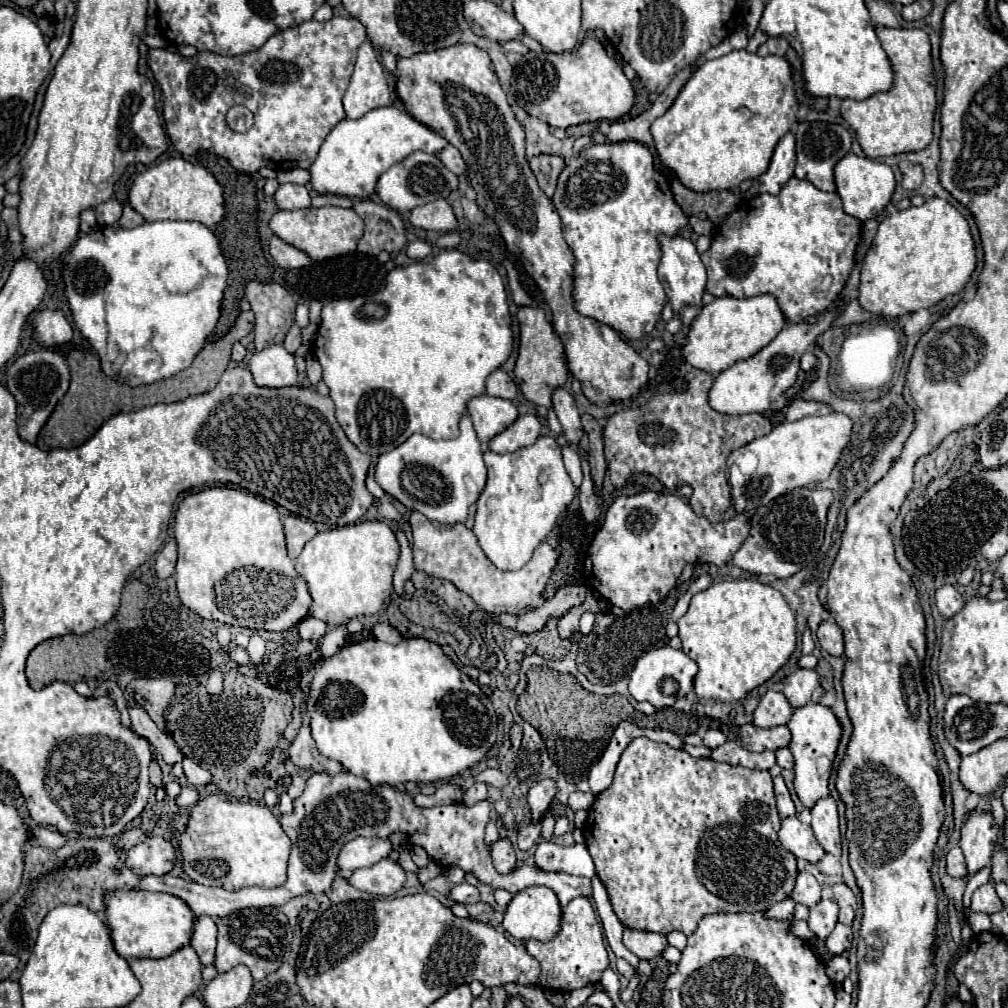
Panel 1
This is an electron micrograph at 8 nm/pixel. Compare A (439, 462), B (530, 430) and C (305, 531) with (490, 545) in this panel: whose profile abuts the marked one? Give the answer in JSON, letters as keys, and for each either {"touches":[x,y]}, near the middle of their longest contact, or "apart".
{"A":{"touches":[487,475]},"B":{"touches":[513,451]},"C":"apart"}

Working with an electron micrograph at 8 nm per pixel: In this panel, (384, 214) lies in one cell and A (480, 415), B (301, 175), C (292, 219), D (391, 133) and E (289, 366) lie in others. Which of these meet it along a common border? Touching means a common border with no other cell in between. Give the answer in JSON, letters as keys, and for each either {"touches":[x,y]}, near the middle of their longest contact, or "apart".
{"A":"apart","B":"apart","C":{"touches":[364,226]},"D":{"touches":[364,198]},"E":"apart"}

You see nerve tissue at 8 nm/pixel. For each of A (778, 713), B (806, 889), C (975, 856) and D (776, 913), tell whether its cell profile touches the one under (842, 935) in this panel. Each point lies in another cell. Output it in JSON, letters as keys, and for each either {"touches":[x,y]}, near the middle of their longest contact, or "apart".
{"A":"apart","B":"apart","C":"apart","D":"apart"}

